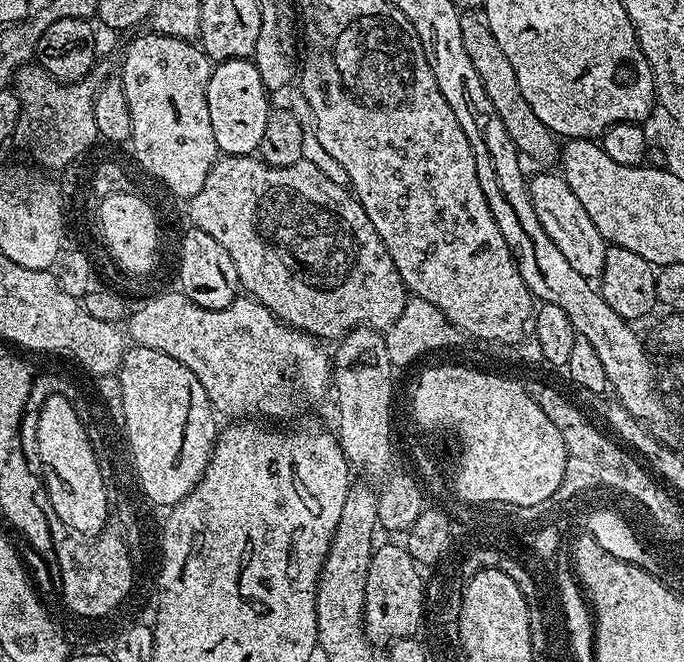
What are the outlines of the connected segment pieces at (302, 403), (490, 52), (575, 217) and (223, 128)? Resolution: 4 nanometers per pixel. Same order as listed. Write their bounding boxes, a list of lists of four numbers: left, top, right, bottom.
[[130,290,333,422],[461,14,557,166],[528,170,610,281],[206,59,270,156]]

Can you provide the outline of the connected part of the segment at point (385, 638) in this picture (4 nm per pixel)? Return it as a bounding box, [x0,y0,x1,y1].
[364,543,424,646]

